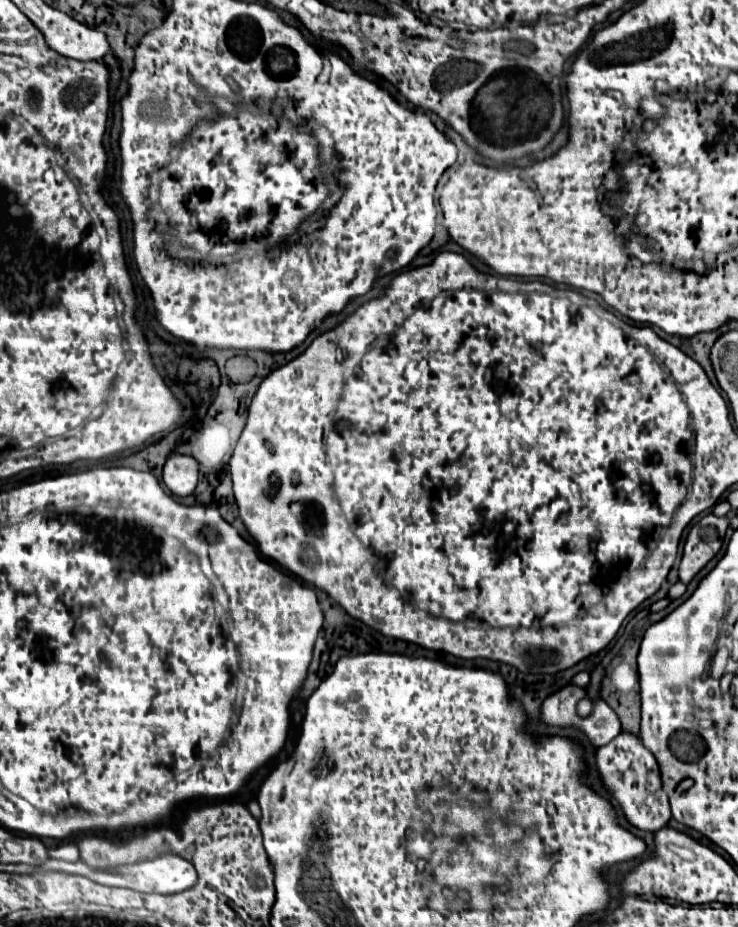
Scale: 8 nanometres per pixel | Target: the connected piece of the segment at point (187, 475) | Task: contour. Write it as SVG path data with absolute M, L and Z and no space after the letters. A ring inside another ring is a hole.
M172 453L164 465L164 477L162 479L174 495L186 497L186 495L194 493L194 489L196 489L198 461L194 457L182 455L182 453Z

